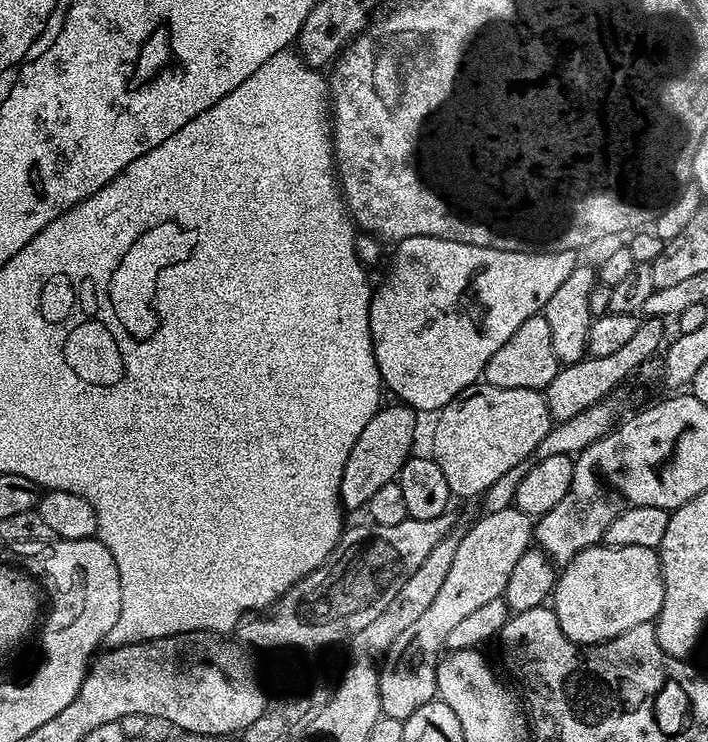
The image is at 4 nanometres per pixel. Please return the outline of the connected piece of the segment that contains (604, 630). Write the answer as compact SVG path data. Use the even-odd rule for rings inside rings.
M601 542L582 550L570 563L563 565L562 571L557 575L550 604L562 626L562 634L566 634L566 638L570 638L575 644L600 644L622 635L634 626L653 623L664 605L664 579L660 573L657 549L646 546L615 548Z

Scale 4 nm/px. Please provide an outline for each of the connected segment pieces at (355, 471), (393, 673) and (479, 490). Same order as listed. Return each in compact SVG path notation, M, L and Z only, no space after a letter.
M392 402L392 405L381 406L366 422L366 430L358 442L354 442L354 450L350 450L350 458L346 458L346 466L342 470L340 483L340 503L345 509L363 509L374 498L381 486L393 483L399 477L400 468L413 455L412 439L416 436L417 413L406 404Z
M515 506L484 512L481 517L473 528L465 531L462 542L458 542L454 562L446 573L446 582L442 582L438 589L434 603L400 637L394 638L390 650L382 657L378 675L383 715L405 720L418 710L418 706L426 706L426 702L437 699L436 659L445 651L446 638L450 638L456 625L461 624L473 610L478 610L485 602L503 597L506 582L518 558L522 558L524 551L533 543L533 517L522 514L522 510Z
M477 382L462 390L440 409L435 420L430 456L442 470L446 486L450 486L456 498L483 497L487 488L494 486L506 470L528 460L538 442L542 442L554 426L543 391L510 390L487 382Z

